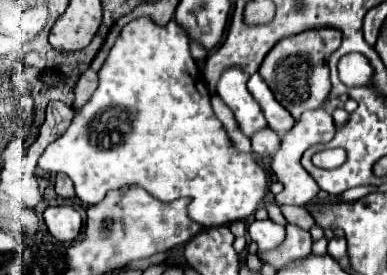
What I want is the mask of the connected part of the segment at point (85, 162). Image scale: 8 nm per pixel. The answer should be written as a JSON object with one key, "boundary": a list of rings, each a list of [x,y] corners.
{"boundary":[[[148,17],[130,21],[110,49],[98,79],[100,83],[92,99],[76,113],[66,133],[50,143],[38,159],[42,171],[52,175],[66,173],[82,203],[94,205],[112,189],[140,185],[160,201],[192,197],[188,215],[204,227],[218,227],[250,217],[264,201],[268,173],[252,155],[232,149],[222,123],[210,109],[210,95],[200,69],[190,55],[186,31],[174,19],[164,27],[148,21]]]}

